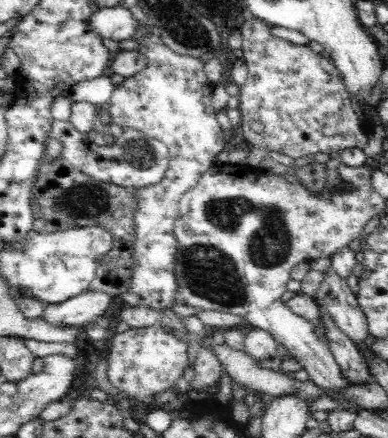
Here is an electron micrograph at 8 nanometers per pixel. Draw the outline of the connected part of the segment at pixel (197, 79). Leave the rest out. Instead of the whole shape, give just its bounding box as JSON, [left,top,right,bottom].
[110,23,225,311]

